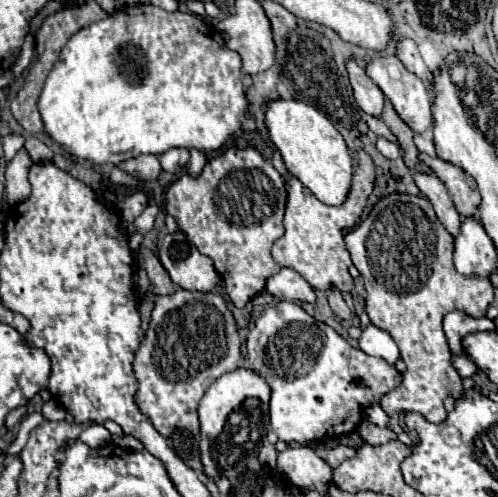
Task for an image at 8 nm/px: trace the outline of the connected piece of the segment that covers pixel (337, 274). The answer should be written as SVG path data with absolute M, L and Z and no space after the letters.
M357 150L357 168L353 174L351 190L341 206L329 206L319 202L295 176L287 178L287 206L285 206L285 234L273 244L273 258L279 266L297 270L315 290L327 292L337 288L339 292L353 290L353 278L349 274L351 256L345 248L343 234L361 222L361 214L369 194L375 188L375 164L365 150Z

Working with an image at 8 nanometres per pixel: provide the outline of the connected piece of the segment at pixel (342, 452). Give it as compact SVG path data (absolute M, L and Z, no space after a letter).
M335 446L335 448L329 450L325 462L327 462L331 468L337 468L343 460L353 458L353 456L355 456L355 450L353 450L353 448L349 448L349 446Z

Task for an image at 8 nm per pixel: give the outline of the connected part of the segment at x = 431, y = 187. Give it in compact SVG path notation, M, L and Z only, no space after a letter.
M413 172L413 180L415 180L417 188L421 190L421 194L427 196L429 202L433 204L433 210L435 210L437 218L443 222L443 226L455 236L459 232L461 216L455 210L445 184L435 174L423 174L423 172Z

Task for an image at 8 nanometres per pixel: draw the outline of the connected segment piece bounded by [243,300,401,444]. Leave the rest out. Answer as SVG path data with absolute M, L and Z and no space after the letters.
M281 300L273 306L267 306L261 316L249 328L247 336L247 360L243 364L251 372L265 376L265 382L271 388L271 430L285 442L307 444L319 438L333 438L347 432L353 432L363 420L363 410L371 404L377 404L381 396L393 390L401 382L401 374L395 372L387 362L367 356L347 340L343 340L333 328L317 322L309 316L297 302Z

